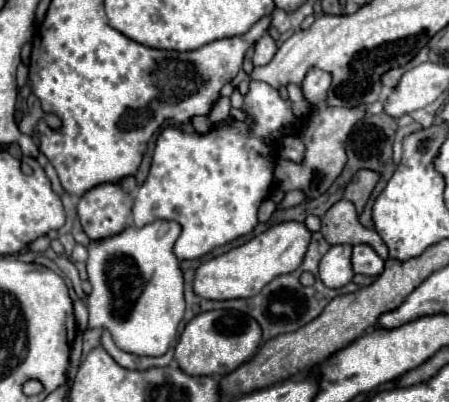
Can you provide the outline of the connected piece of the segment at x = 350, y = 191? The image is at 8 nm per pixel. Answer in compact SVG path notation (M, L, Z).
M358 170L354 174L354 178L350 180L350 184L346 186L344 196L346 196L346 200L350 200L356 206L358 214L362 214L374 186L378 184L378 180L380 180L378 172L374 172L374 170Z

